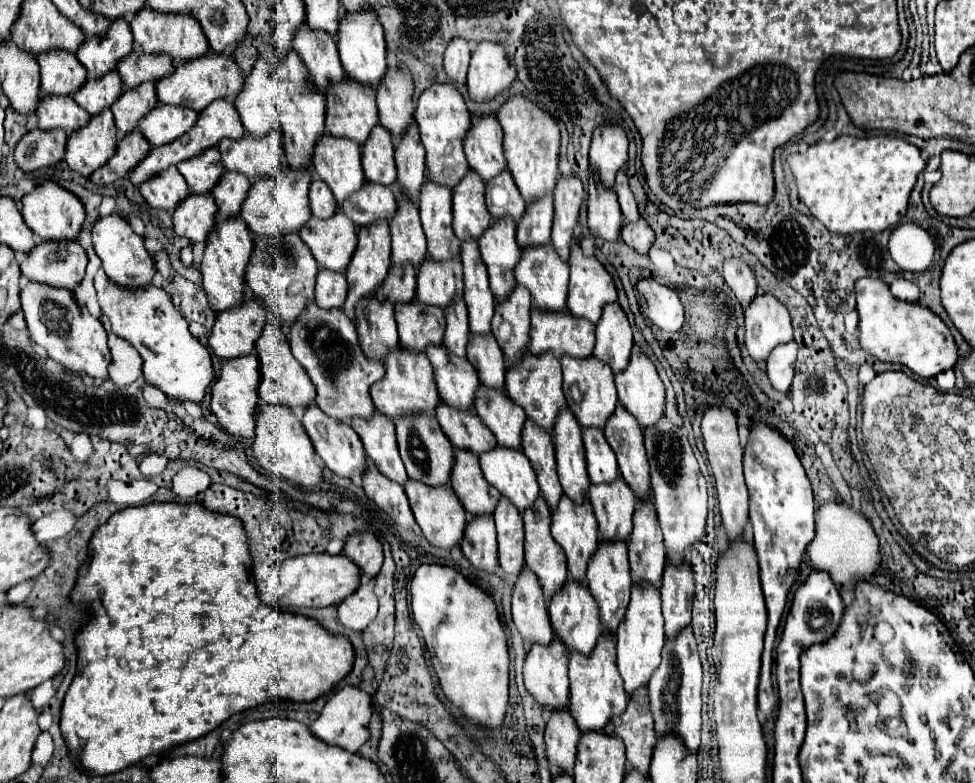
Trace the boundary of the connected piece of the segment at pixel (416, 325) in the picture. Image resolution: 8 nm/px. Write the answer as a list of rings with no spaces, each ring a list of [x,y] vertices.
[[[411,300],[395,306],[399,344],[411,352],[423,352],[429,344],[441,344],[445,332],[445,314],[439,306],[419,306]]]

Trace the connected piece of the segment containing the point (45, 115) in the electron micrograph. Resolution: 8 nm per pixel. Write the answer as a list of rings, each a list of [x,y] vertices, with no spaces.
[[[47,96],[39,100],[35,116],[41,130],[61,128],[67,134],[85,126],[89,120],[85,110],[77,102],[73,102],[73,98],[47,98]]]

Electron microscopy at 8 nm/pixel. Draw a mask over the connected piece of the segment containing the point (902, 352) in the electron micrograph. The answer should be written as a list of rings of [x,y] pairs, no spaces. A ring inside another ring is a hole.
[[[859,278],[855,282],[859,340],[861,348],[877,356],[881,362],[903,364],[921,378],[933,378],[955,366],[959,354],[947,324],[929,308],[917,302],[897,300],[889,286],[877,278]]]

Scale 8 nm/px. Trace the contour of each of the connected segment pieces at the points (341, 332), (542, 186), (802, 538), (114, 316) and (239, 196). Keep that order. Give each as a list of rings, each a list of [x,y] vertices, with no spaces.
[[[315,300],[307,302],[307,310],[299,314],[299,322],[291,324],[289,344],[293,356],[313,380],[317,388],[315,402],[325,414],[341,422],[351,422],[353,416],[369,418],[375,412],[369,388],[385,376],[385,364],[371,362],[363,354],[357,342],[355,324],[343,314],[341,308],[323,310],[315,304]]]
[[[525,96],[507,98],[501,104],[497,118],[503,126],[503,152],[507,158],[507,166],[511,170],[515,184],[521,190],[525,202],[537,200],[545,192],[551,192],[559,178],[559,170],[557,170],[559,126],[557,126],[557,122],[545,110],[541,110],[537,104],[527,100]]]
[[[753,422],[749,440],[745,446],[743,456],[743,468],[745,468],[745,482],[749,488],[749,518],[755,532],[755,550],[759,556],[759,568],[761,568],[761,588],[765,594],[769,624],[765,634],[765,650],[761,660],[761,676],[759,676],[759,688],[757,688],[757,702],[759,702],[759,716],[765,720],[775,706],[775,692],[771,682],[771,664],[773,664],[773,644],[775,644],[775,632],[781,622],[787,592],[793,586],[803,552],[807,544],[815,536],[815,502],[813,502],[813,490],[811,482],[805,474],[805,468],[793,448],[793,444],[777,432],[773,426],[765,422]]]
[[[101,268],[95,274],[95,290],[99,306],[111,322],[111,330],[141,354],[147,382],[177,400],[201,402],[205,388],[213,380],[211,352],[191,336],[187,320],[173,306],[171,296],[153,284],[141,286],[139,290],[123,290],[123,286],[115,286]]]
[[[225,170],[225,176],[219,180],[219,186],[211,190],[217,202],[217,216],[237,216],[241,212],[243,200],[247,198],[249,186],[251,184],[247,182],[247,178],[243,178],[241,174],[231,174],[231,170]]]

